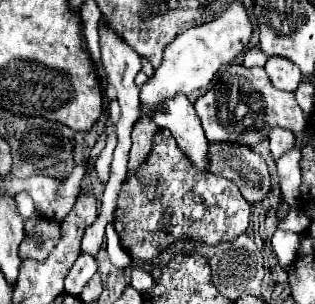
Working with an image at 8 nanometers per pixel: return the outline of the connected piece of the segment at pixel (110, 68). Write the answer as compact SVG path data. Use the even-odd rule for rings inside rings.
M100 25L100 47L102 47L102 65L104 65L104 71L106 71L106 75L108 75L108 83L116 89L116 97L118 97L118 103L120 103L120 119L118 119L118 123L116 123L118 145L116 145L116 149L114 149L114 159L112 159L112 163L110 163L110 179L108 179L106 189L104 189L104 195L102 195L102 199L100 199L100 215L98 215L96 223L88 229L88 233L86 233L84 239L82 239L82 253L90 253L92 257L96 257L98 251L100 251L100 247L102 247L104 227L114 219L116 197L118 197L122 179L126 177L126 169L128 169L130 131L132 131L132 125L142 117L142 101L140 101L140 97L138 97L140 87L134 83L138 71L142 69L140 57L138 57L138 55L134 53L134 49L130 49L114 31L110 31L108 27L102 27L102 25Z

